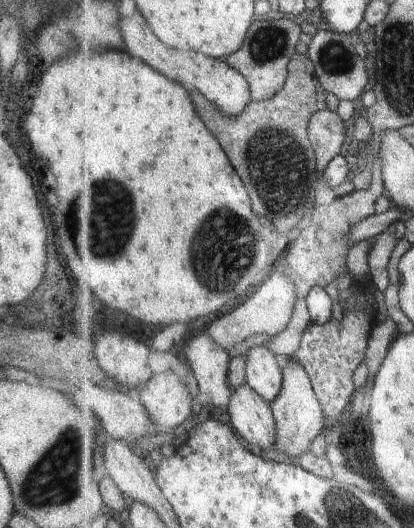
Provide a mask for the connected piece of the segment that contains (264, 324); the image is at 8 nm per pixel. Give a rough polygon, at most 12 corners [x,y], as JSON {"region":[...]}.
{"region":[[275,271],[249,300],[216,316],[208,333],[227,352],[291,322],[294,284]]}

